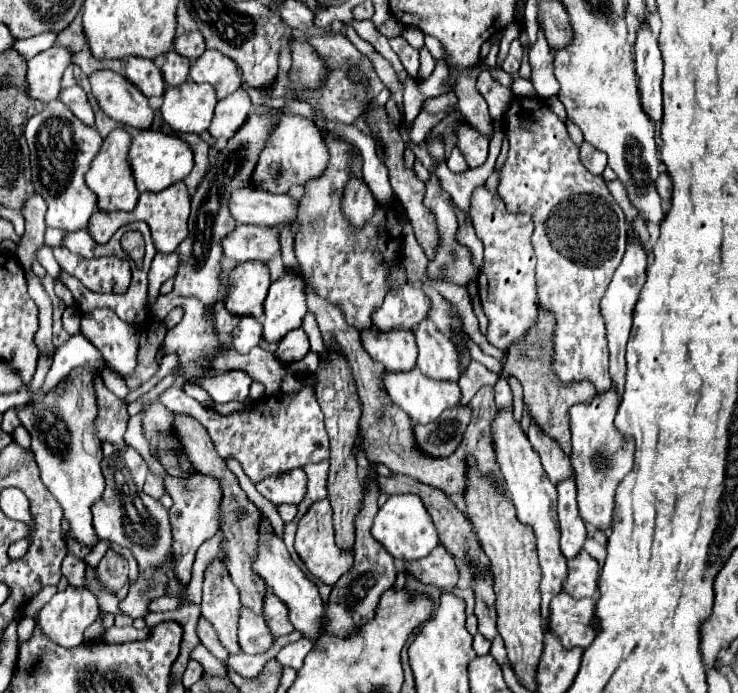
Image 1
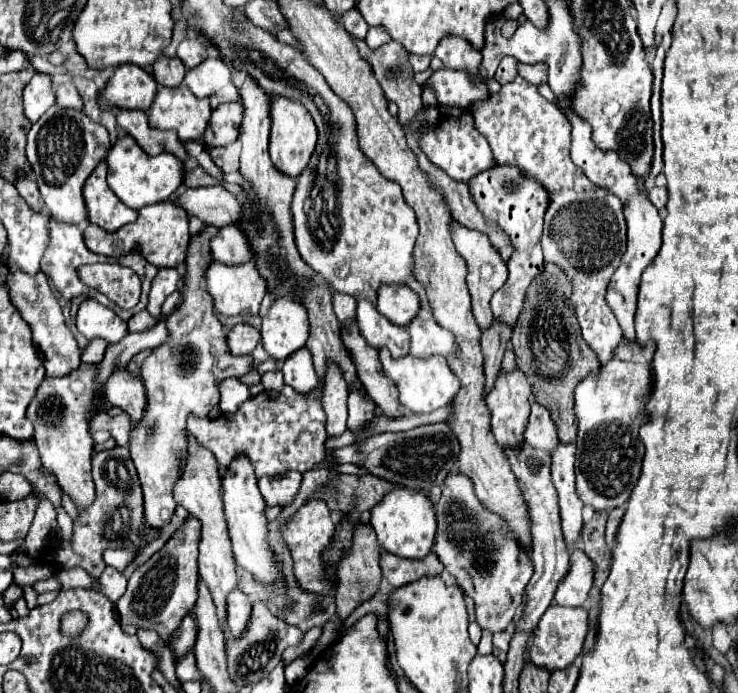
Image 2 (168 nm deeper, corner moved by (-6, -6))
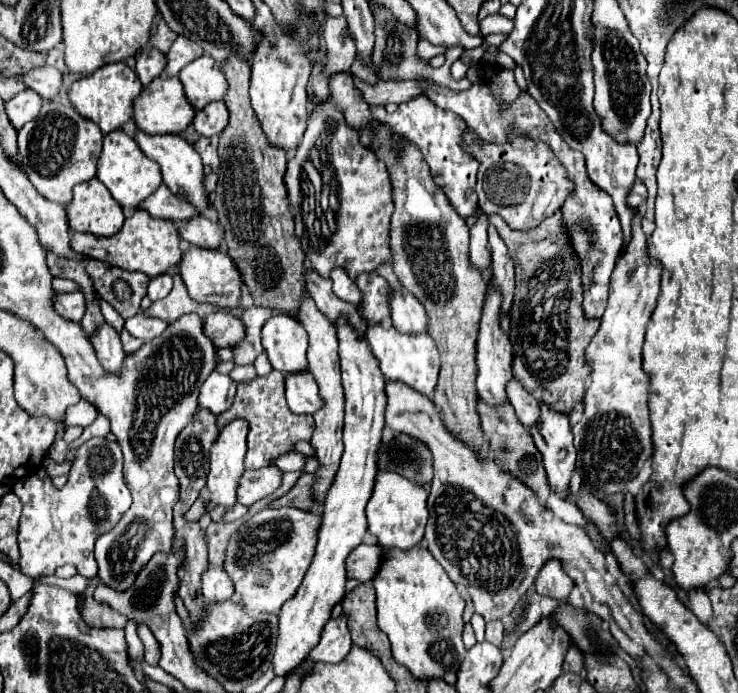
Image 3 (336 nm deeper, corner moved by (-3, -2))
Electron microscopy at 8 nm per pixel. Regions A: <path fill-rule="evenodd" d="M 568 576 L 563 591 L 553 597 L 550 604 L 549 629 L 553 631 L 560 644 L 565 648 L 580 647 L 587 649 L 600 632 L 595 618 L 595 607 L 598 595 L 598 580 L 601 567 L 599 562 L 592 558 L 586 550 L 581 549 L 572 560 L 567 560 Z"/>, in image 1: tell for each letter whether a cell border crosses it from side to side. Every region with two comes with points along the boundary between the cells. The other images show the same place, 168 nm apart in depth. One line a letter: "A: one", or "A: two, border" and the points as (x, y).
A: two, border (563, 591), (567, 591), (574, 598), (596, 597)

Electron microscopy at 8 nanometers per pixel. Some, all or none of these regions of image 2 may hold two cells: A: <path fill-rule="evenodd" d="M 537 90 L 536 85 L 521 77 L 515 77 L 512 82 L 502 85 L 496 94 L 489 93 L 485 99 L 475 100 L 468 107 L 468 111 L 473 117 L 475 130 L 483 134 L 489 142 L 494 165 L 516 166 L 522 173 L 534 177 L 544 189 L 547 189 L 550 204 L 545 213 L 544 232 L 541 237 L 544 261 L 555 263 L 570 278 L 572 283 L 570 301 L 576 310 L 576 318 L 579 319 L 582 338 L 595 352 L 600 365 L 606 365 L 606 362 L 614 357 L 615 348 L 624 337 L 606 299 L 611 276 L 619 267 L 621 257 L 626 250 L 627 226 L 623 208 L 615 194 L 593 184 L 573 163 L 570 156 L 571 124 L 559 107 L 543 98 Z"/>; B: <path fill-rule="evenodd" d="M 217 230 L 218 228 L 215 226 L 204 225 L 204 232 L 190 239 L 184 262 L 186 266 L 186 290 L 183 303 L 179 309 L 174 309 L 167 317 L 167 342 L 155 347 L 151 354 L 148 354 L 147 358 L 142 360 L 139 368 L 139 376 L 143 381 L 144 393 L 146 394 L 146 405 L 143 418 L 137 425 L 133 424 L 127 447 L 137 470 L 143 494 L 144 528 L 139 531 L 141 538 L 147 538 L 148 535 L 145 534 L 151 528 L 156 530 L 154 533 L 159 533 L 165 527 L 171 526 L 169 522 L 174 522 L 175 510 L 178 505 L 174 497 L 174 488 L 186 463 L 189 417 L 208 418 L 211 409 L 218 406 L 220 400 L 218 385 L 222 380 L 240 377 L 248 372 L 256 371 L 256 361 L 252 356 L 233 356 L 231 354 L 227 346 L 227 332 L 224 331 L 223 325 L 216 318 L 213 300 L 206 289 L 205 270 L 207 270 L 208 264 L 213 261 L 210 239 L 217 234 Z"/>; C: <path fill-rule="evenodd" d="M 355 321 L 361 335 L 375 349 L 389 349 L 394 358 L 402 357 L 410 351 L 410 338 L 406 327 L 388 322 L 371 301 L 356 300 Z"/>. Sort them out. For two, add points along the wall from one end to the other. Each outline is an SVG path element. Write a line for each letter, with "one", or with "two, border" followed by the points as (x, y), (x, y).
A: one
B: one
C: one

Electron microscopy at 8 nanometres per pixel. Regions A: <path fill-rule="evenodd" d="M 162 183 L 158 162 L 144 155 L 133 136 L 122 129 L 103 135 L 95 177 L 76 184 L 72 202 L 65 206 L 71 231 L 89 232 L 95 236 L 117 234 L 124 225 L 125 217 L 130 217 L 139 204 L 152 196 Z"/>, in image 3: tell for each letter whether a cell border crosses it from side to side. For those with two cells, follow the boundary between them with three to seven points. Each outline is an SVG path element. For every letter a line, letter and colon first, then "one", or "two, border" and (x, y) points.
A: two, border (94, 177), (108, 190), (126, 215)

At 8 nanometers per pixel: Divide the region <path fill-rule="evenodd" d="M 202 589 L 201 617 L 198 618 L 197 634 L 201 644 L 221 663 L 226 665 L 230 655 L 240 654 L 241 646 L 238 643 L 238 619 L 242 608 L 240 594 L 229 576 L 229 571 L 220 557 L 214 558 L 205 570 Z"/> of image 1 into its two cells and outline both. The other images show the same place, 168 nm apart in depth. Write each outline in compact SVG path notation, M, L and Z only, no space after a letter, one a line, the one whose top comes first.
M220 557L211 561L204 576L200 616L213 625L225 651L238 655L242 652L238 643L238 619L244 608L238 589Z
M198 618L197 634L199 640L201 640L201 644L203 644L203 646L205 646L215 658L219 659L221 663L226 665L226 661L230 654L222 647L217 631L214 630L213 625L211 625L206 618Z

